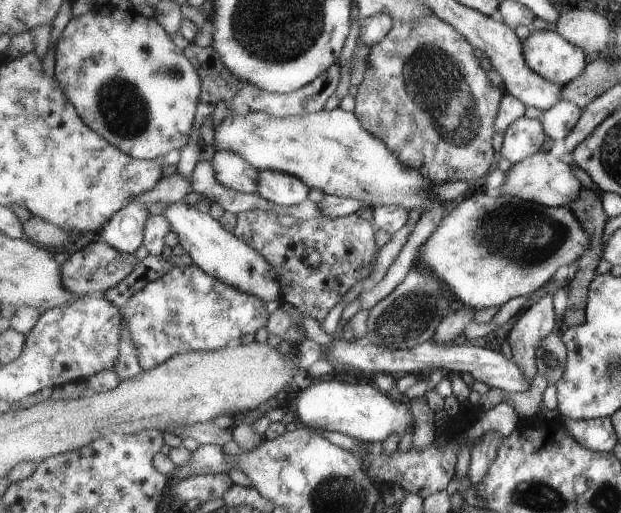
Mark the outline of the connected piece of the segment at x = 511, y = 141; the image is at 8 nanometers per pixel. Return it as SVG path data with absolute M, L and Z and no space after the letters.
M523 116L508 127L503 141L501 154L503 157L518 164L528 157L545 151L547 130L541 117Z

